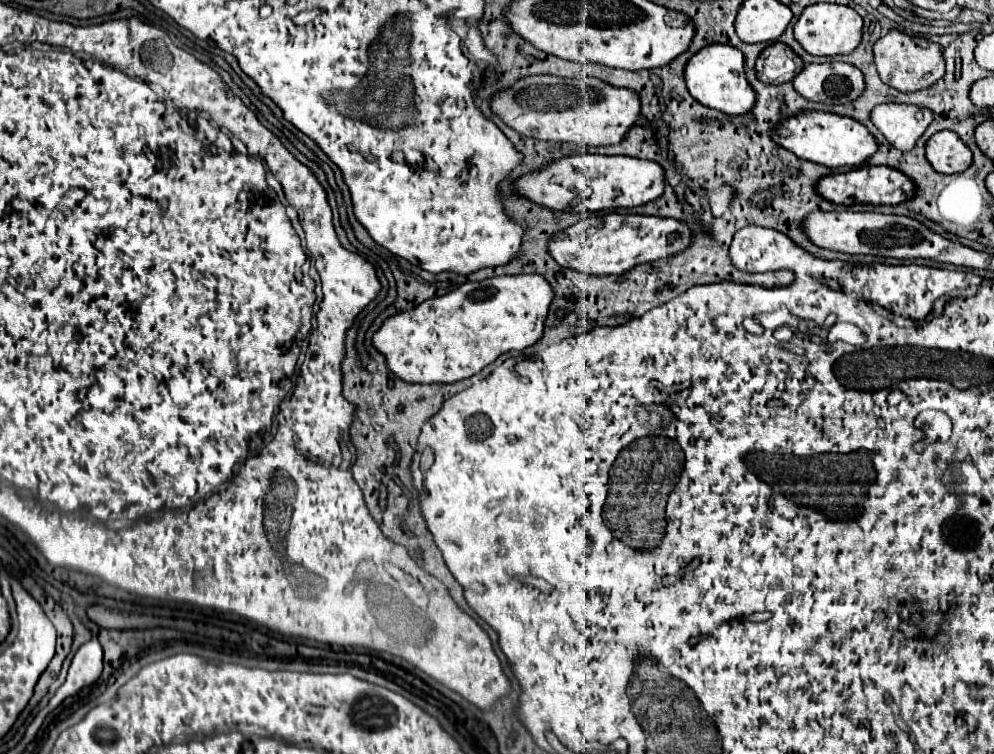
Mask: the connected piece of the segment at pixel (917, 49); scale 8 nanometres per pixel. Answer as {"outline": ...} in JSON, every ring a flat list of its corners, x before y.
{"outline":[[890,30,874,44,874,62,882,82,900,92,918,92,936,84,944,76,942,48,928,38,908,36,900,30]]}

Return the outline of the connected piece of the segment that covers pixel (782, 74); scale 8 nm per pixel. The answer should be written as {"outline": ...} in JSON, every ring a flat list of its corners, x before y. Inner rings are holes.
{"outline":[[774,42,760,52,756,60,756,78,764,84,782,84,790,82,802,68,804,62,790,46]]}

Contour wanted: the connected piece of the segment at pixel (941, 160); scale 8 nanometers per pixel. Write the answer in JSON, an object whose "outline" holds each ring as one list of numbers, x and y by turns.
{"outline":[[942,130,926,142,926,160,940,174,958,174,972,164,972,152,954,132]]}

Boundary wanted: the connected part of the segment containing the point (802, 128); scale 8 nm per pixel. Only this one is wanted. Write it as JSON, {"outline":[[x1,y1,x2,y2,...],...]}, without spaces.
{"outline":[[804,110,798,112,796,116,778,122,776,130,770,132,770,138,778,146,792,152,794,156,828,168,860,166,866,158,870,158,876,152,876,140,866,130,866,126,862,126,854,118,840,116,834,112,822,112,822,110]]}

